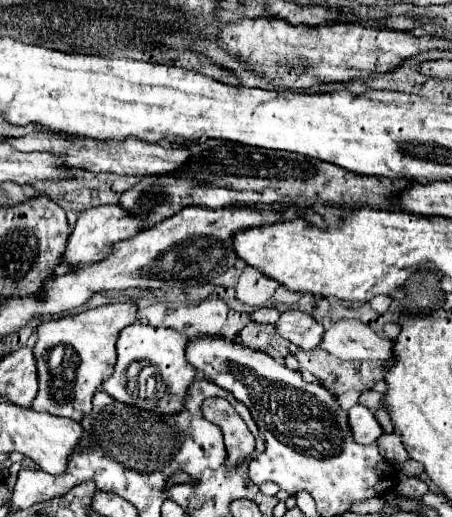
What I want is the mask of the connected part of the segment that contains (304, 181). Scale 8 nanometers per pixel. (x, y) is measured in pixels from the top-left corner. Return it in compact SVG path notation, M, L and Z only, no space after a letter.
M231 141L193 143L189 145L189 159L183 169L175 169L165 175L145 175L141 181L125 191L119 205L133 217L145 219L145 229L175 215L183 207L221 209L229 205L271 205L271 203L333 203L333 205L363 205L369 203L375 209L397 209L401 193L409 189L407 179L383 179L363 177L347 173L339 165L315 161L299 153L275 153L271 149L253 149Z

